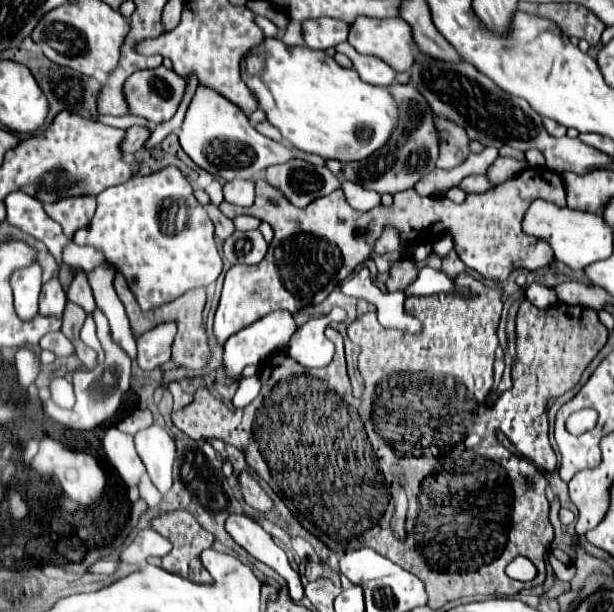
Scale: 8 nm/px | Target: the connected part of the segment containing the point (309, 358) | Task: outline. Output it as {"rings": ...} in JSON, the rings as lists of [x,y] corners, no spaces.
{"rings":[[[333,308],[328,315],[302,324],[286,344],[286,352],[306,368],[322,368],[330,364],[334,356],[334,344],[326,338],[324,328],[333,321],[346,323],[346,311]]]}

